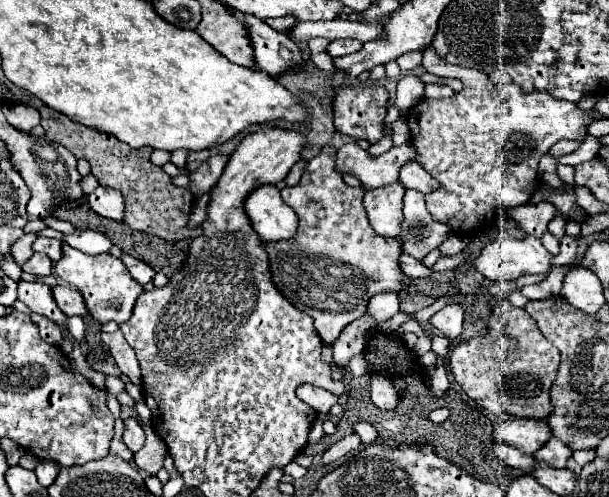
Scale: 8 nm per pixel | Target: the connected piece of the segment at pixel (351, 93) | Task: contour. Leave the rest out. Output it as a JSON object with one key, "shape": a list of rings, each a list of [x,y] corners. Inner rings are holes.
{"shape":[[[342,85],[336,89],[334,97],[334,125],[340,133],[350,135],[352,139],[366,139],[370,145],[378,143],[384,137],[384,117],[386,117],[386,105],[388,105],[390,93],[386,87],[380,85],[368,85],[368,87],[350,87]]]}

